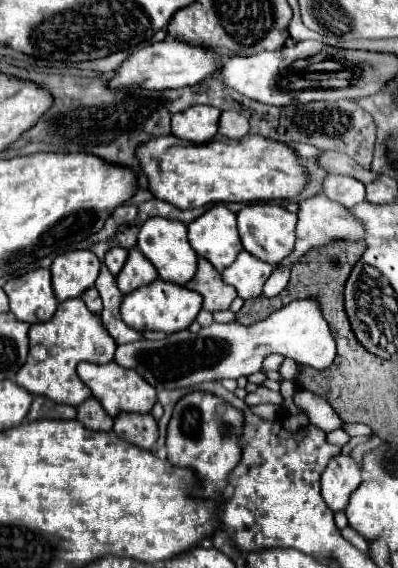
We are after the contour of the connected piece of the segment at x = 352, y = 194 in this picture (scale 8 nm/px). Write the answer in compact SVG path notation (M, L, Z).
M327 174L323 180L323 194L339 202L343 206L355 206L357 202L365 200L365 184L357 182L355 178L349 176L337 176L337 174Z

